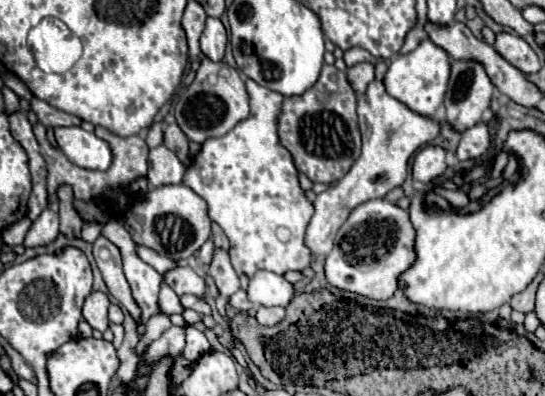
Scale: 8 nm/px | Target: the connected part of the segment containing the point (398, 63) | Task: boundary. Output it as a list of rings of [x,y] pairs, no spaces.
[[[425,38],[419,42],[419,46],[415,50],[393,58],[393,62],[389,64],[389,70],[385,74],[385,80],[383,80],[385,88],[393,98],[401,100],[405,106],[415,110],[417,114],[433,116],[435,110],[439,108],[439,104],[443,102],[443,96],[447,90],[449,60],[451,60],[449,54],[445,54],[445,50],[441,50],[441,46],[437,46],[435,42]]]

